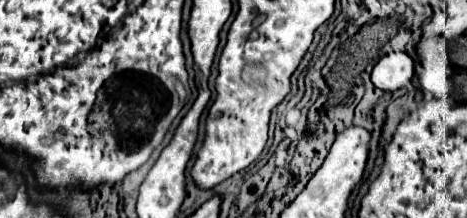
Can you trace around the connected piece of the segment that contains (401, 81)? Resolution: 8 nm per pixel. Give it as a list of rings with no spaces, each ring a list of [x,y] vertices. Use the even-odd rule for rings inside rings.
[[[401,51],[383,55],[371,71],[371,83],[377,89],[391,93],[409,85],[411,77],[413,77],[413,61],[407,53]]]

